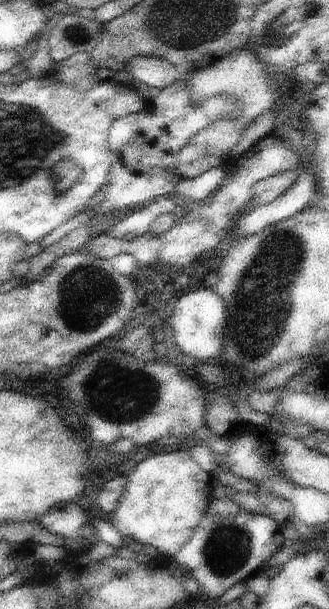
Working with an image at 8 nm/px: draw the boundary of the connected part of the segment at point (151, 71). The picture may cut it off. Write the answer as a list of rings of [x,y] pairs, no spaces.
[[[134,57],[124,70],[133,75],[135,84],[145,83],[159,90],[172,86],[180,78],[171,62],[158,57]]]

